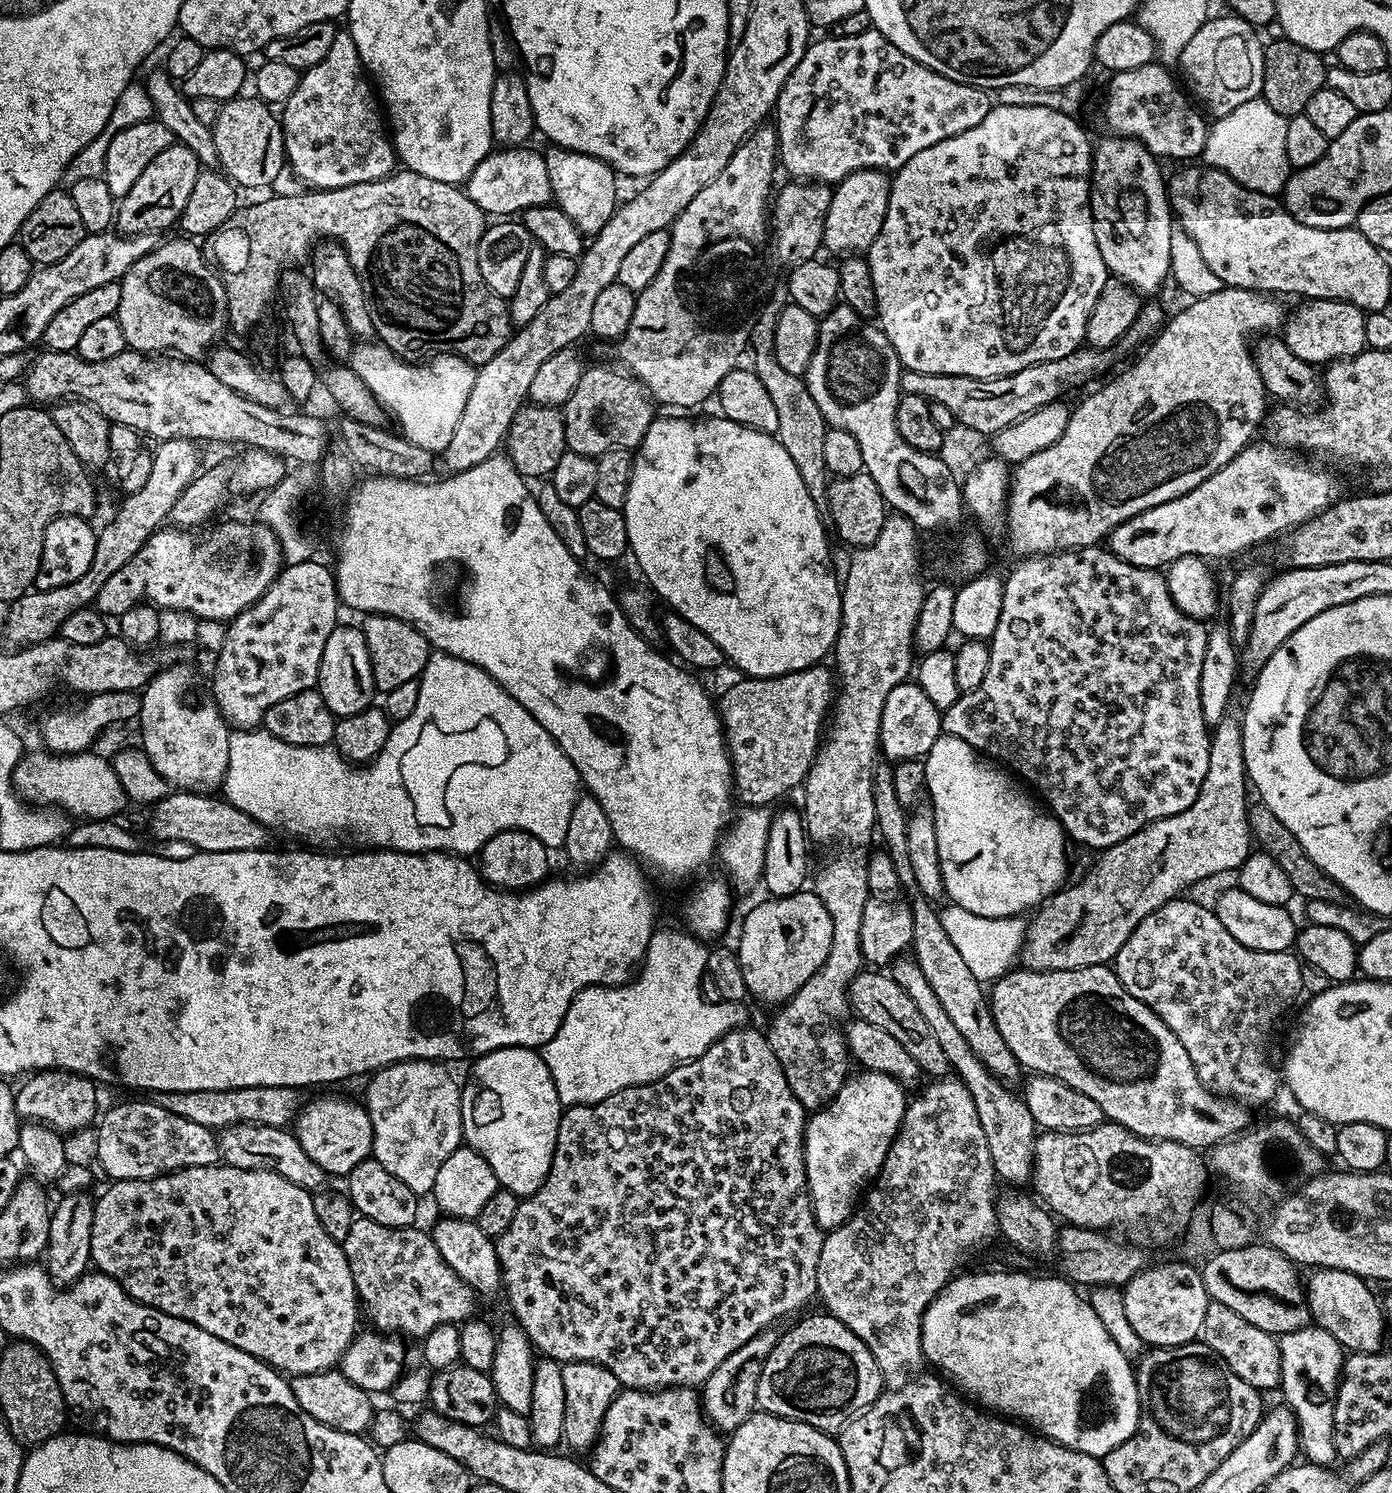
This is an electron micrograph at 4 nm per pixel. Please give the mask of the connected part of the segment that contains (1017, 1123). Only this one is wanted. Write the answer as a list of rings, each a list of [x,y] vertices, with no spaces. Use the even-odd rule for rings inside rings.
[[[900,958],[891,965],[890,974],[914,998],[914,1006],[930,1022],[930,1030],[938,1038],[942,1045],[942,1052],[946,1054],[951,1071],[970,1090],[974,1098],[974,1106],[978,1110],[978,1122],[982,1122],[982,1134],[986,1134],[986,1146],[990,1146],[990,1158],[994,1162],[994,1170],[997,1177],[1008,1186],[1027,1185],[1032,1178],[1032,1159],[1036,1153],[1036,1137],[1038,1126],[1026,1106],[1023,1095],[1019,1091],[1011,1092],[1005,1081],[999,1080],[985,1064],[974,1054],[970,1042],[962,1036],[958,1026],[950,1020],[950,1014],[946,1014],[942,1002],[938,1002],[938,994],[934,994],[930,982],[926,982],[926,974],[922,974],[915,959]],[[908,959],[908,960],[904,960]]]

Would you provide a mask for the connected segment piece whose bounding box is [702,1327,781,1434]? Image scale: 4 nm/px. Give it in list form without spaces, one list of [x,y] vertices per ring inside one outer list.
[[[775,1327],[765,1328],[746,1346],[738,1346],[714,1374],[704,1381],[702,1385],[702,1407],[704,1415],[708,1417],[709,1424],[724,1434],[731,1434],[736,1431],[742,1422],[746,1422],[753,1412],[757,1411],[758,1405],[758,1378],[762,1378],[762,1366],[768,1355],[774,1350],[774,1346],[780,1341],[781,1333]]]

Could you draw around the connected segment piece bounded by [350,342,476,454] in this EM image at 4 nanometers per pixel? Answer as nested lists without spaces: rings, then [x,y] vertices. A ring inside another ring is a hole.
[[[379,342],[357,343],[352,350],[350,367],[370,386],[385,413],[400,423],[398,428],[405,438],[433,454],[443,452],[450,443],[476,377],[476,368],[461,356],[437,354],[427,362],[409,362]]]

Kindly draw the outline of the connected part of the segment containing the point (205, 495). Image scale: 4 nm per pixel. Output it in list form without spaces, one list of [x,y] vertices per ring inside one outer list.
[[[245,447],[241,456],[233,460],[224,460],[213,468],[205,467],[191,482],[178,494],[174,506],[170,506],[167,519],[181,530],[195,529],[195,524],[200,524],[208,519],[218,508],[224,504],[227,496],[248,496],[251,492],[263,494],[278,486],[283,480],[286,464],[281,457],[273,452],[261,448]]]

